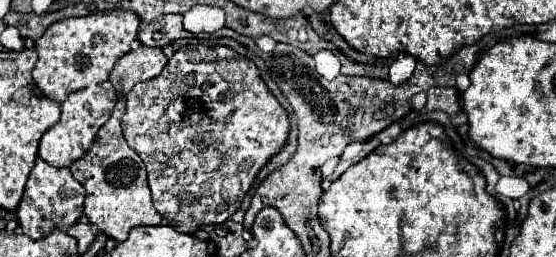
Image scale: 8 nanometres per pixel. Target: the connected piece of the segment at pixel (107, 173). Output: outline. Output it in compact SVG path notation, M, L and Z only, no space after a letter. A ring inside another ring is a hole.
M118 99L110 119L100 127L94 143L86 151L86 157L80 157L70 165L72 175L86 189L84 215L88 217L90 223L98 225L102 233L106 233L116 241L126 241L128 231L136 225L160 225L162 221L160 213L152 205L146 181L146 165L122 135L120 121L124 111L126 101Z

